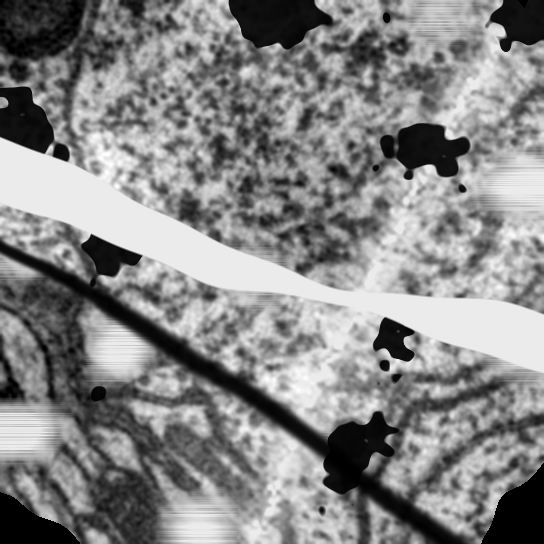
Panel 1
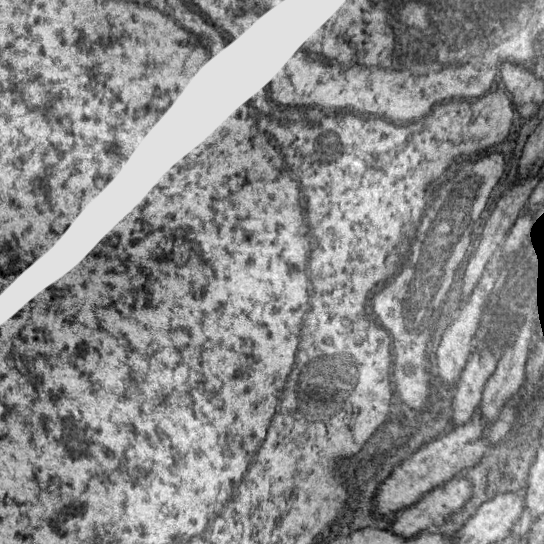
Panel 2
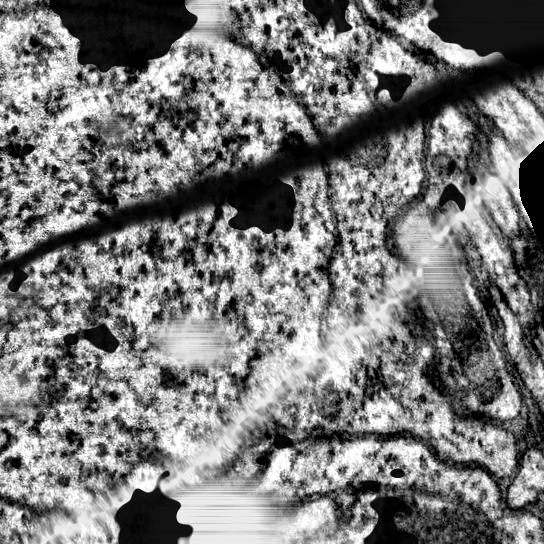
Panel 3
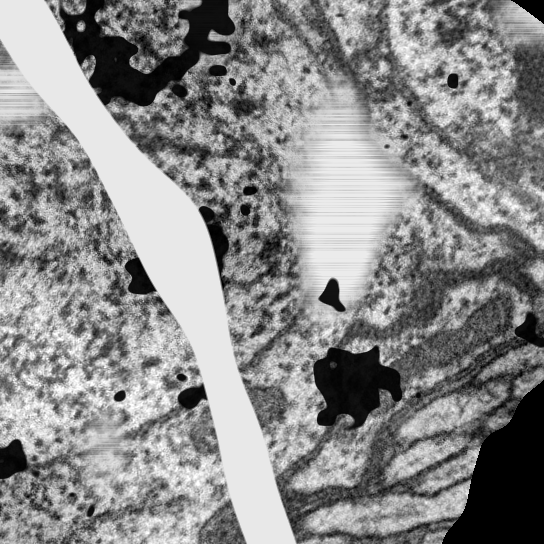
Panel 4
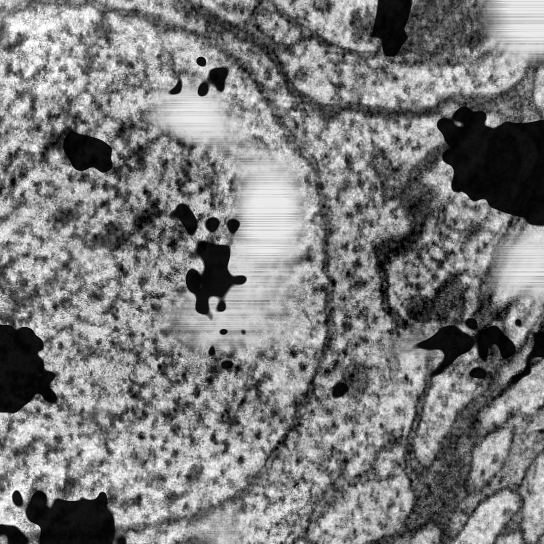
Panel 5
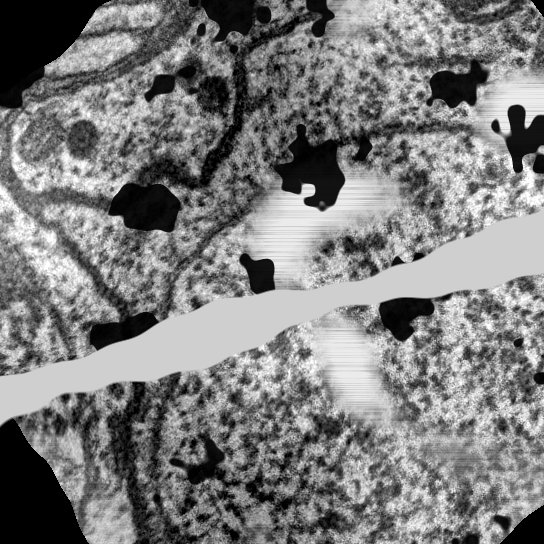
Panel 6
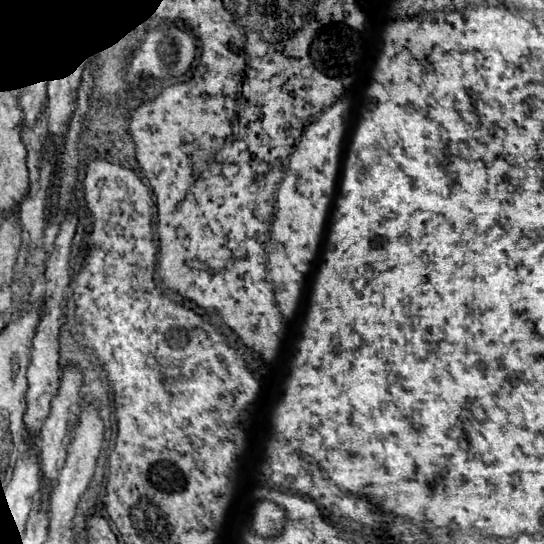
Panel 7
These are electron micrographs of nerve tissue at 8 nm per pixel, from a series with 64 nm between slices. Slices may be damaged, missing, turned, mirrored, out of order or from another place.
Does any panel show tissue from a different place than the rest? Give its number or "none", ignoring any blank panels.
none

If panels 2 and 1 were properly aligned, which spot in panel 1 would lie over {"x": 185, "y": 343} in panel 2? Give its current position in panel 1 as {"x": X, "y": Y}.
{"x": 229, "y": 214}

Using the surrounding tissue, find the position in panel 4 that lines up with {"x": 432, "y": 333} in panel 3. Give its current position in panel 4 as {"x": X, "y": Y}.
{"x": 431, "y": 322}

